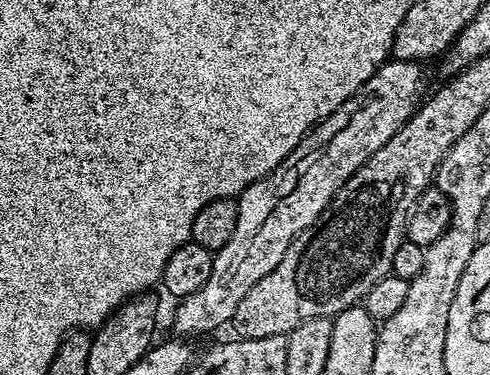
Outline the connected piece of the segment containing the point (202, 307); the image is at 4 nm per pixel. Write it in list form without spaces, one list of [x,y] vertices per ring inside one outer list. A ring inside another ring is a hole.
[[[396,58],[384,63],[382,67],[377,69],[377,73],[373,77],[369,77],[369,81],[365,81],[365,85],[361,85],[361,89],[357,93],[353,93],[353,97],[346,99],[336,111],[329,113],[329,117],[325,117],[321,122],[315,124],[303,136],[300,143],[295,146],[293,153],[289,153],[289,157],[285,157],[285,161],[281,161],[281,165],[277,165],[277,169],[273,169],[263,179],[253,181],[240,193],[237,197],[239,205],[237,209],[237,226],[233,228],[233,237],[229,237],[229,241],[225,241],[225,245],[221,250],[214,252],[215,260],[213,261],[213,269],[209,273],[209,281],[205,281],[205,285],[201,285],[201,289],[197,289],[197,293],[189,293],[174,304],[176,306],[174,334],[176,336],[191,337],[187,335],[203,335],[206,331],[215,331],[218,327],[226,328],[230,324],[233,313],[237,313],[237,305],[241,305],[241,300],[245,297],[245,293],[249,293],[249,289],[253,289],[253,285],[257,285],[257,281],[261,281],[261,277],[265,277],[269,273],[273,273],[273,269],[277,269],[277,261],[281,261],[281,257],[285,257],[285,249],[289,249],[291,242],[309,225],[313,225],[313,221],[317,221],[317,217],[326,207],[331,206],[331,198],[343,188],[345,181],[349,181],[351,175],[357,173],[357,169],[361,169],[365,165],[365,161],[369,161],[369,157],[373,157],[373,153],[377,153],[377,149],[381,149],[381,145],[385,145],[385,141],[389,141],[389,137],[393,137],[393,133],[397,133],[397,129],[404,127],[407,120],[415,114],[421,100],[424,98],[425,92],[428,90],[427,79],[423,76],[423,67],[424,64],[422,62],[410,63],[404,59]]]

